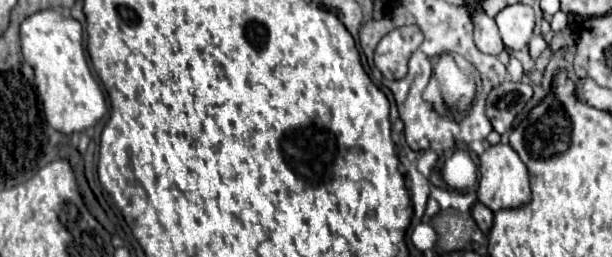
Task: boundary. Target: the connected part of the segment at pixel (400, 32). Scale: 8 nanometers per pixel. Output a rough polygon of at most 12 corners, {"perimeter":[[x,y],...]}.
{"perimeter":[[403,24],[376,47],[374,64],[388,80],[408,72],[422,46],[416,24]]}

